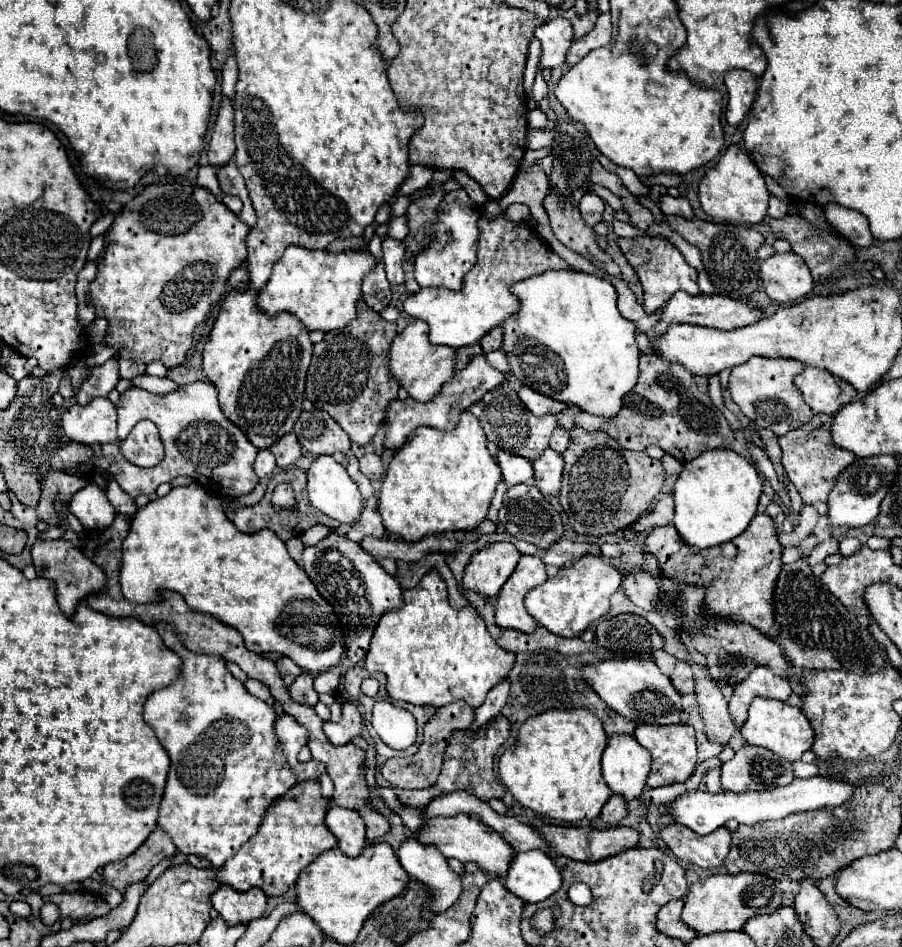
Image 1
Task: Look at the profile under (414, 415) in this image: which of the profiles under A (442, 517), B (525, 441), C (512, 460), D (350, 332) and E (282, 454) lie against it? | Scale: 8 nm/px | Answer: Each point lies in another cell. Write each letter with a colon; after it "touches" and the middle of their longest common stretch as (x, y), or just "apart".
A: touches (432, 427)
B: touches (492, 389)
C: apart
D: touches (388, 406)
E: apart

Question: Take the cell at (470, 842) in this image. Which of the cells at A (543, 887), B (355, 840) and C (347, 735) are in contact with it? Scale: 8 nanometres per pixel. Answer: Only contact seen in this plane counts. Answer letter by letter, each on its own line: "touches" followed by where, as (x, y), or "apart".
A: touches (509, 866)
B: apart
C: apart

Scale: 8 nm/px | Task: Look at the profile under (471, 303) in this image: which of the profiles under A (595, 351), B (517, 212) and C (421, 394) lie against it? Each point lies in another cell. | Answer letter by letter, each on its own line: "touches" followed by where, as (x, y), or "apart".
A: touches (524, 279)
B: touches (510, 219)
C: touches (428, 337)

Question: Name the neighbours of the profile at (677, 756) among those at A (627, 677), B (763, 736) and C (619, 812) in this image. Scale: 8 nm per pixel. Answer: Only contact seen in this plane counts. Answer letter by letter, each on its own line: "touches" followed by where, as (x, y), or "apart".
A: touches (659, 724)
B: apart
C: apart

